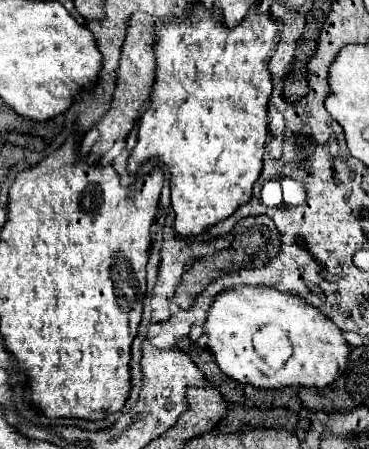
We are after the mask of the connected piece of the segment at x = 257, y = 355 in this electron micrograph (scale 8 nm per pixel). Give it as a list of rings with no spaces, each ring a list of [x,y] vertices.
[[[245,285],[221,291],[211,301],[211,311],[207,311],[203,329],[207,335],[207,347],[219,369],[239,383],[249,383],[263,389],[279,389],[285,385],[325,387],[341,375],[349,355],[349,345],[343,339],[341,329],[331,323],[331,319],[307,305],[303,299],[271,287]]]

